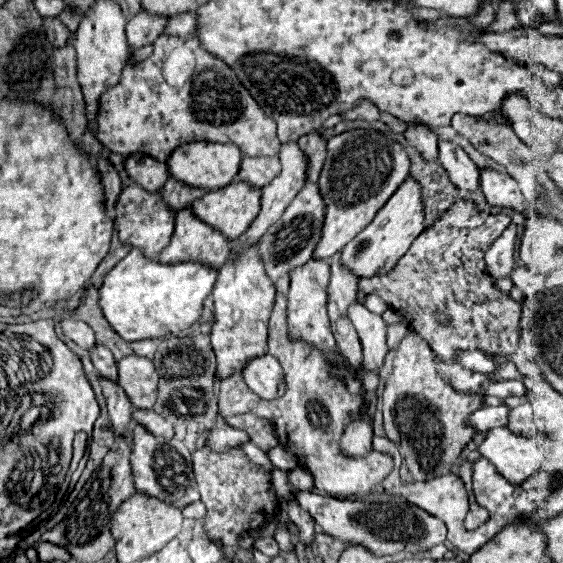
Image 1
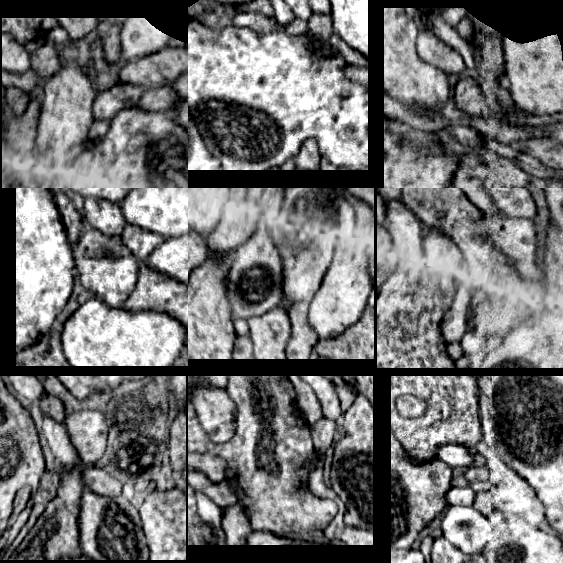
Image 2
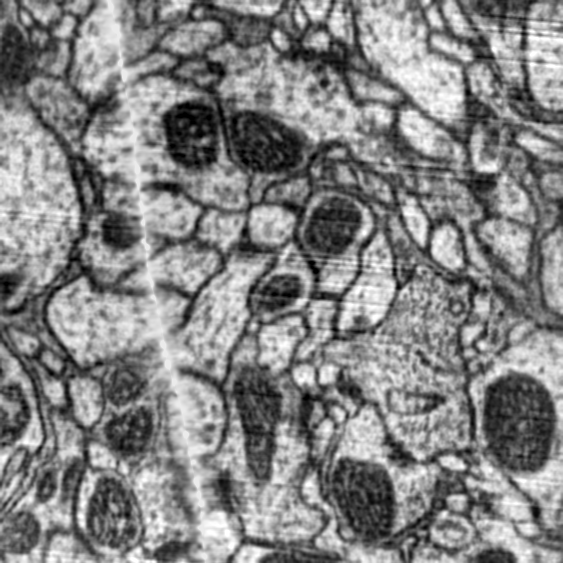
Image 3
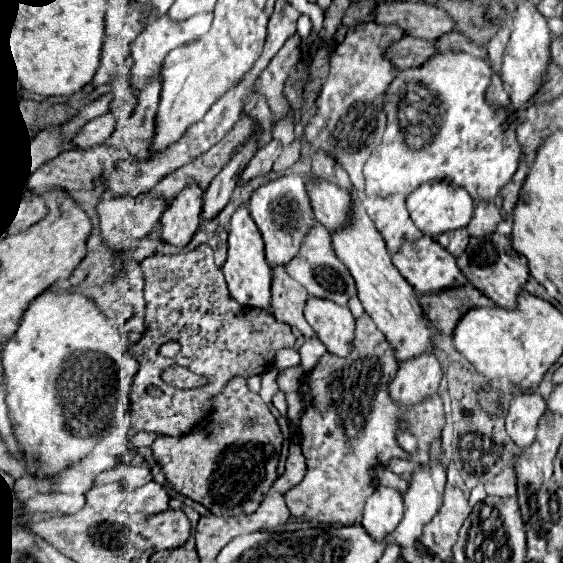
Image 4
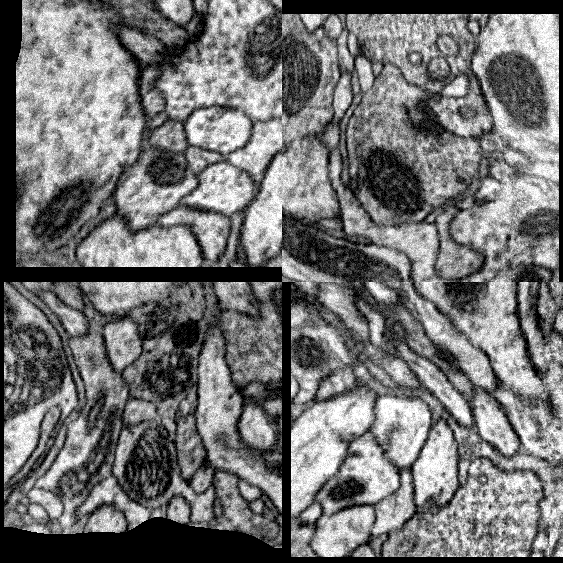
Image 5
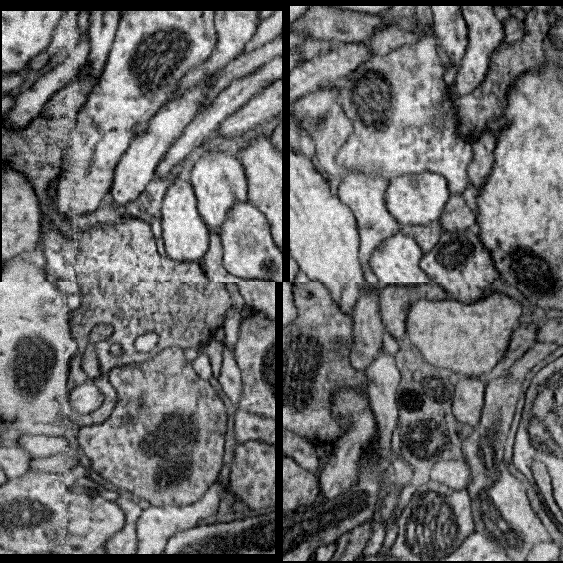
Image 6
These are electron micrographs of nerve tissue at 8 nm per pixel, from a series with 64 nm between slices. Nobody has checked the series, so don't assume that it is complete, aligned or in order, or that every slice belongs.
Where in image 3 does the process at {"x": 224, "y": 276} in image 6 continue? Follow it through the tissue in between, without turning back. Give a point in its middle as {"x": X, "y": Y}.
{"x": 318, "y": 315}

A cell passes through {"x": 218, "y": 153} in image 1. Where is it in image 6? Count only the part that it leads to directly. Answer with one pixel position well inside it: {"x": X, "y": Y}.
{"x": 413, "y": 198}

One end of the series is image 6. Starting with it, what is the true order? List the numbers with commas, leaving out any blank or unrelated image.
6, 5, 4, 3, 2, 1

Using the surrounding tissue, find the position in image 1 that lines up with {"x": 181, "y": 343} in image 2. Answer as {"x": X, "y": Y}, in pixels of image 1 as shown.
{"x": 207, "y": 296}

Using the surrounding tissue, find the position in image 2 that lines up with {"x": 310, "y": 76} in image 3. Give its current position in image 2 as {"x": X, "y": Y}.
{"x": 290, "y": 62}

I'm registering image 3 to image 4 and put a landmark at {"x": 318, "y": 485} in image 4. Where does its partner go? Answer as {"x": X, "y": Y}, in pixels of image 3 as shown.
{"x": 287, "y": 503}

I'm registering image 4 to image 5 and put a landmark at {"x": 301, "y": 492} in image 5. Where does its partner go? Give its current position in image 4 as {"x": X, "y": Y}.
{"x": 359, "y": 277}

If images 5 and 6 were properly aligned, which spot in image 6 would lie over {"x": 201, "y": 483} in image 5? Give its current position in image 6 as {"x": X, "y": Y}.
{"x": 373, "y": 542}

